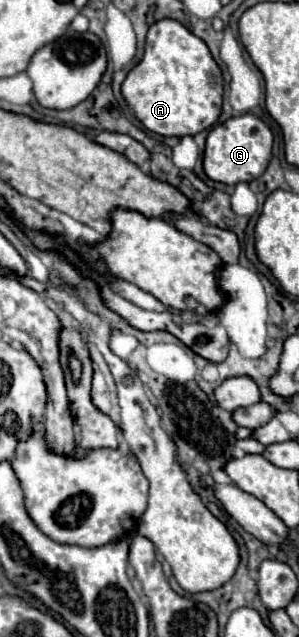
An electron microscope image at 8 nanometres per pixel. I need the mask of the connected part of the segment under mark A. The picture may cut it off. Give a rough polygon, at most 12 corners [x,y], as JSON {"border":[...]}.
{"border":[[179,21],[149,27],[121,91],[145,129],[219,119],[223,75]]}

